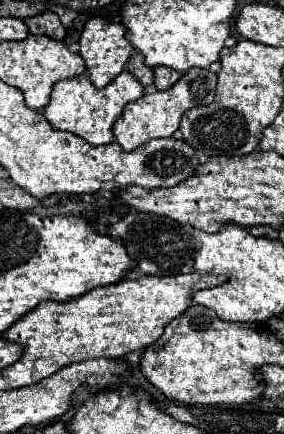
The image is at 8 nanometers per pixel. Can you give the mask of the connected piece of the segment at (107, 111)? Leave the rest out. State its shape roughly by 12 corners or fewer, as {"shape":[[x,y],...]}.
{"shape":[[123,70],[53,86],[43,116],[93,146],[113,142],[125,104],[145,94]]}

